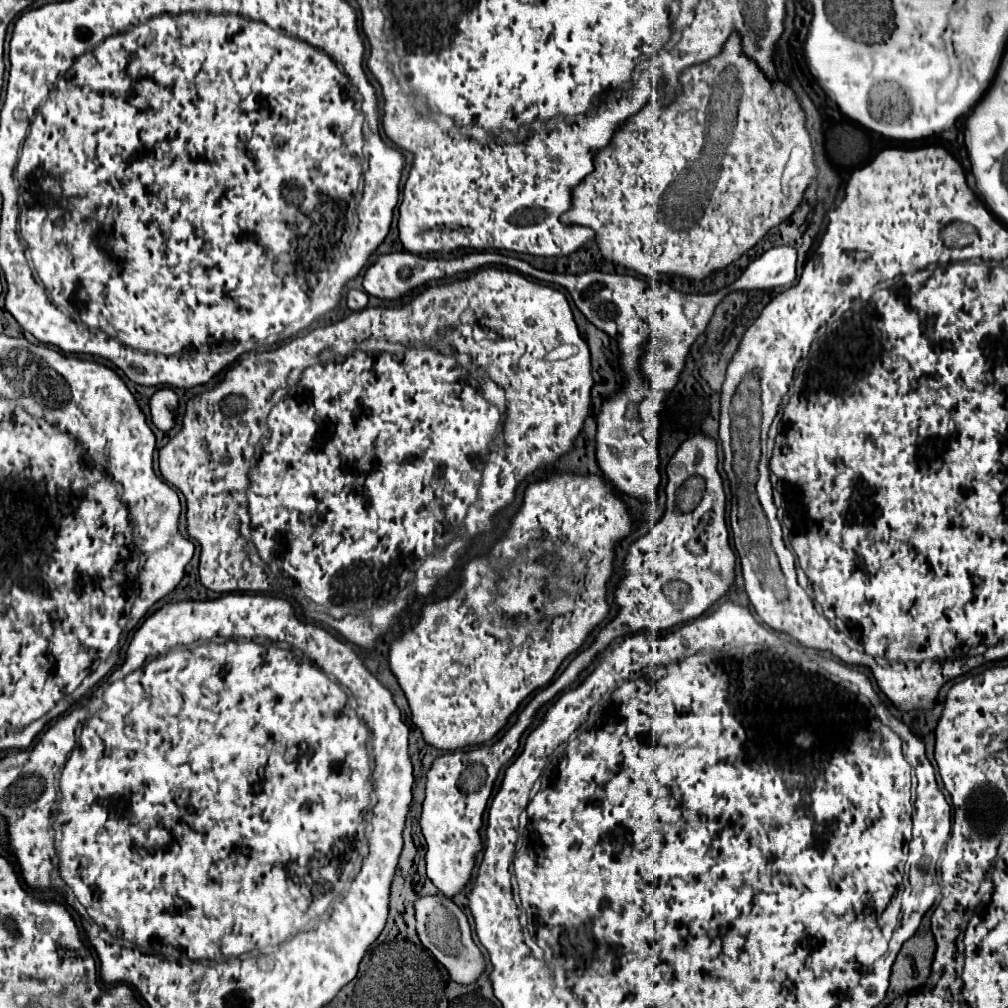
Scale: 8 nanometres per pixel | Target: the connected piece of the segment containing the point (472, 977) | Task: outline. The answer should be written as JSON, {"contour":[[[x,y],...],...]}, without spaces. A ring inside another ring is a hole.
{"contour":[[[424,896],[416,902],[416,930],[422,944],[434,954],[434,958],[448,970],[450,978],[458,984],[474,984],[486,970],[482,952],[472,940],[472,930],[466,914],[446,896]]]}

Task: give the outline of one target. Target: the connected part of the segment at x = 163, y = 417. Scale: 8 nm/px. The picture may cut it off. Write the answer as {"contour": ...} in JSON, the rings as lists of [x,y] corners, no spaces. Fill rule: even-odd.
{"contour":[[[170,388],[158,390],[152,400],[150,400],[150,410],[152,410],[152,422],[158,430],[168,432],[176,424],[176,408],[178,408],[178,396]]]}

